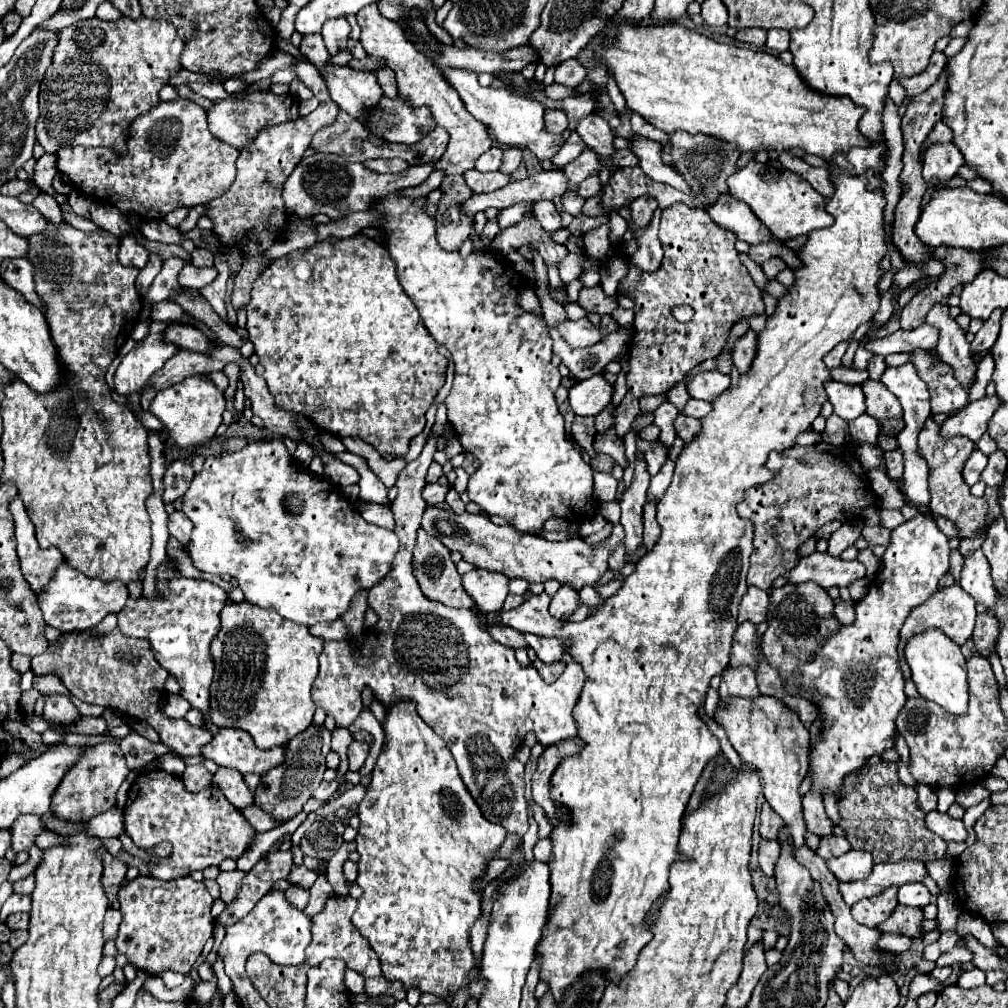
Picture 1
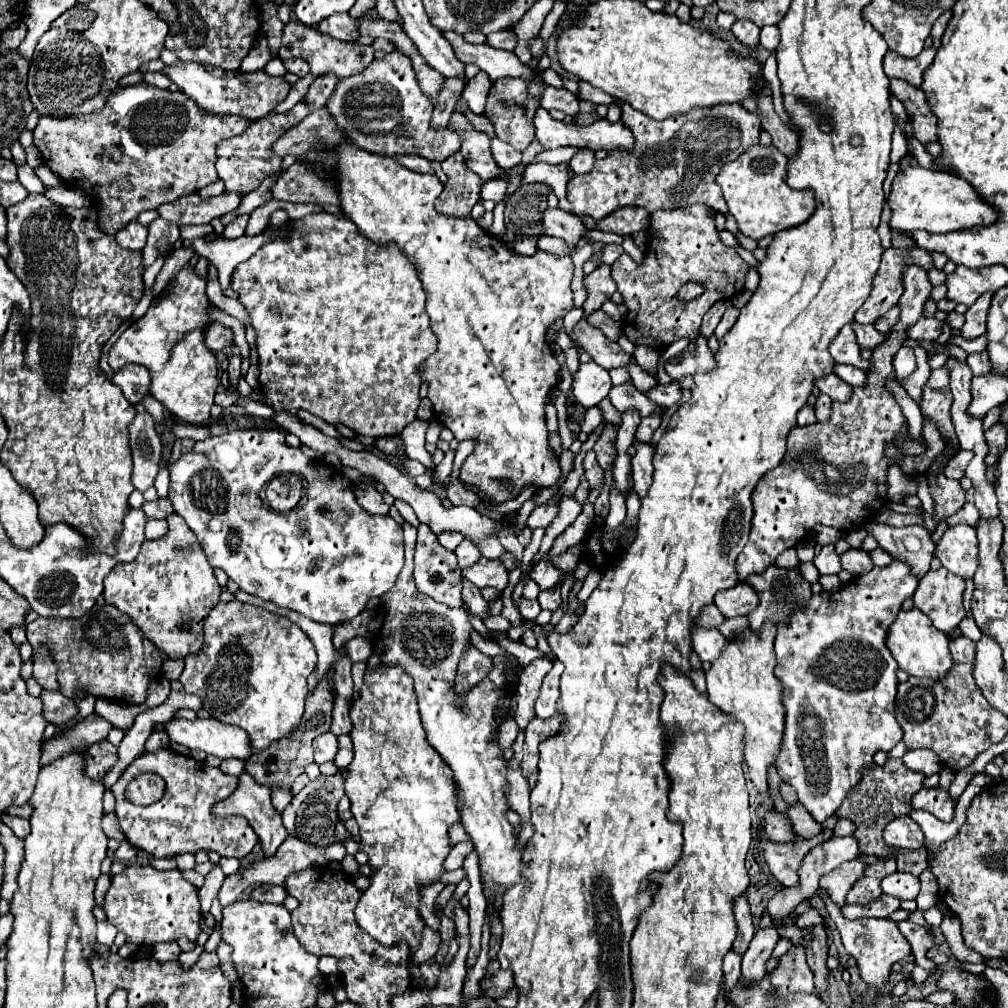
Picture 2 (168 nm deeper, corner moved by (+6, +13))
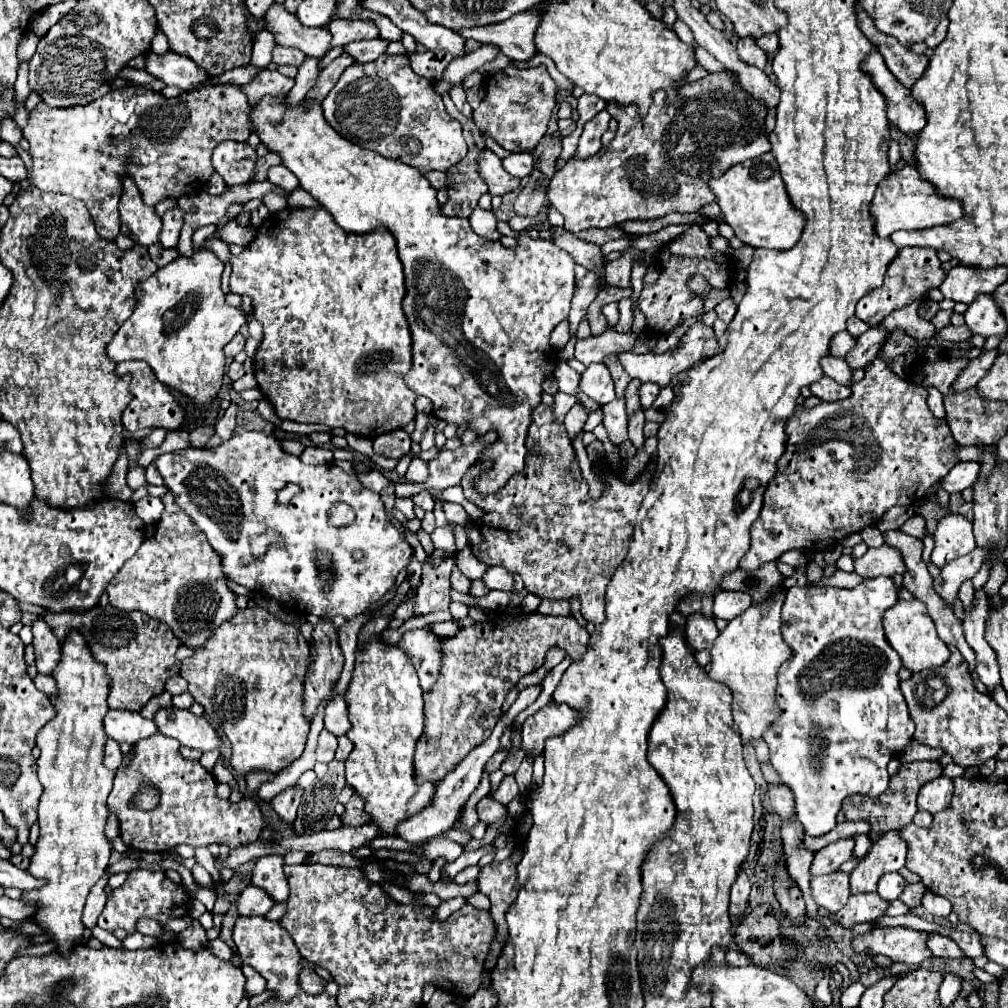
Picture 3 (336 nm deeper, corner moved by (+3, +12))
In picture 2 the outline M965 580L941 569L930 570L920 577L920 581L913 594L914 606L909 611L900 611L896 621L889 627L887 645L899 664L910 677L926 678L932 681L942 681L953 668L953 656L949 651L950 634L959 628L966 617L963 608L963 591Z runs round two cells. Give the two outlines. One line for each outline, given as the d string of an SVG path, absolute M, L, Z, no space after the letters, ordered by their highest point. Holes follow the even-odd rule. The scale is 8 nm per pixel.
M942 566L935 571L927 571L920 577L912 596L914 606L931 620L938 631L951 634L966 617L963 608L965 582Z
M913 607L909 611L900 611L896 621L889 627L887 645L899 664L910 677L926 678L942 681L953 668L953 656L949 651L950 634L938 631L929 618L919 609Z

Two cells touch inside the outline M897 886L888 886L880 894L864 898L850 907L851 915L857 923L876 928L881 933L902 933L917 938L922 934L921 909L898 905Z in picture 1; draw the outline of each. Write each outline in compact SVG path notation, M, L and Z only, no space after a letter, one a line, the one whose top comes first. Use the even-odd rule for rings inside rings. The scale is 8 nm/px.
M888 886L880 894L864 898L850 907L851 915L857 923L878 929L898 905L897 886Z
M897 905L893 914L890 914L887 920L881 922L878 930L881 933L902 933L910 936L910 939L914 939L923 933L921 929L923 916L921 909Z

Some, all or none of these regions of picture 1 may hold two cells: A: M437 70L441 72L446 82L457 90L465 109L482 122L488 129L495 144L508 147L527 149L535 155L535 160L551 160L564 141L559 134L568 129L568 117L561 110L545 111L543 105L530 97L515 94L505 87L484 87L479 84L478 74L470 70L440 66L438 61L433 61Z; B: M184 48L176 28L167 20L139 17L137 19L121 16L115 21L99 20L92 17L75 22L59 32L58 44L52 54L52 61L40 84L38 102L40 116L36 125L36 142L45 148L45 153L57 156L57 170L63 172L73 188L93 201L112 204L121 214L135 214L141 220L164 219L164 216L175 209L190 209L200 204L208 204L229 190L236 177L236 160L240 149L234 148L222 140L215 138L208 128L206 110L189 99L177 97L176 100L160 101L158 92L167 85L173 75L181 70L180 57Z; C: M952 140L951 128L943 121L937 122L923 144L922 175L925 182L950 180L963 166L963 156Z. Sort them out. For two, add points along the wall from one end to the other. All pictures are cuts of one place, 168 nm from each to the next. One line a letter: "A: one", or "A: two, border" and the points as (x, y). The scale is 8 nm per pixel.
A: two, border (546, 111), (543, 114), (544, 127), (549, 132), (558, 135)
B: two, border (160, 101), (128, 125), (122, 150), (111, 146), (65, 143), (53, 152)
C: two, border (951, 142), (930, 142), (923, 148)

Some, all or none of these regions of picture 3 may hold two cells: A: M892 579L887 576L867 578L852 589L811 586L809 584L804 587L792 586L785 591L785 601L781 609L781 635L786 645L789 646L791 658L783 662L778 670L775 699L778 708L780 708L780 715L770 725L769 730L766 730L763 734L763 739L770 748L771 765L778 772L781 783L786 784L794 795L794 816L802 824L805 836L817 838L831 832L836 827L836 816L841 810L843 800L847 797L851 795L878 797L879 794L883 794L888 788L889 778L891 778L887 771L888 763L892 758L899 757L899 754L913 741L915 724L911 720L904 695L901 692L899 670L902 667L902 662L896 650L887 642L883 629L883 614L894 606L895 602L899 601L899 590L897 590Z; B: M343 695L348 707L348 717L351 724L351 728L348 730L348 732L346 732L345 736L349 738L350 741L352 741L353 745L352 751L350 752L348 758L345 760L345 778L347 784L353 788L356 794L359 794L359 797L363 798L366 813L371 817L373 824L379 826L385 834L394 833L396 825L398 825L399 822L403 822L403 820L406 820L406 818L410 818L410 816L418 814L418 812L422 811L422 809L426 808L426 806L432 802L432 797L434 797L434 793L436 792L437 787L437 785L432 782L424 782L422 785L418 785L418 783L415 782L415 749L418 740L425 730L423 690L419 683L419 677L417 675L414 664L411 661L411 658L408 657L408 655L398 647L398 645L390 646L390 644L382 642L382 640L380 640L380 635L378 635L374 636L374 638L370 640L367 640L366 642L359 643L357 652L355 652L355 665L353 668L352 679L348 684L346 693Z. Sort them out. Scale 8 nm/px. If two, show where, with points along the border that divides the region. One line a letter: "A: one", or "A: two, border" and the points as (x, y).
A: one
B: one

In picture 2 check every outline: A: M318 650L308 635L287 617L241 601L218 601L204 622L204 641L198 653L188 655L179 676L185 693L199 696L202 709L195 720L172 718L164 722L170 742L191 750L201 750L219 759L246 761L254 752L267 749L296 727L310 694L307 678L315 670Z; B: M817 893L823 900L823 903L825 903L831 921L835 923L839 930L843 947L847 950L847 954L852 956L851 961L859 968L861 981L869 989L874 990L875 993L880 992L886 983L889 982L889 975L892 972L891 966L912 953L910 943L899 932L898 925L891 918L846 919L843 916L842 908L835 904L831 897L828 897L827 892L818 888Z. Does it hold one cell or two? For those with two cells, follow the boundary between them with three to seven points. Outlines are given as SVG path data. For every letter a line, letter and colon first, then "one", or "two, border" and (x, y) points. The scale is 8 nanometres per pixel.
A: two, border (199, 717), (213, 716), (223, 722), (236, 724), (247, 734), (254, 751)
B: one

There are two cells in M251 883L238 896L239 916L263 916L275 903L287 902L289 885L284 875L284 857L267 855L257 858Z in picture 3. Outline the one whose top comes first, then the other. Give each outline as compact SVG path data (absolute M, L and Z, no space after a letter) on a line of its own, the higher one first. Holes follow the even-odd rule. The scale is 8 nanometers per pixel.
M267 855L257 858L252 872L251 884L265 890L275 903L287 902L289 885L284 875L284 857Z
M253 884L246 885L243 892L238 896L238 904L236 908L239 916L263 916L269 912L275 904L274 900L265 890L253 886Z

